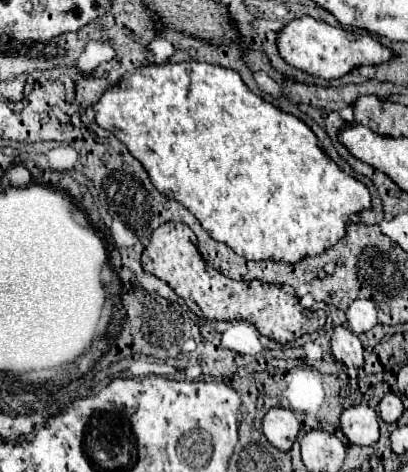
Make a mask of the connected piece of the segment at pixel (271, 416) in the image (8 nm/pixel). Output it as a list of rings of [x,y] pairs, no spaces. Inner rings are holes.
[[[275,407],[263,417],[263,433],[267,441],[279,451],[289,451],[299,433],[299,421],[291,409]]]

